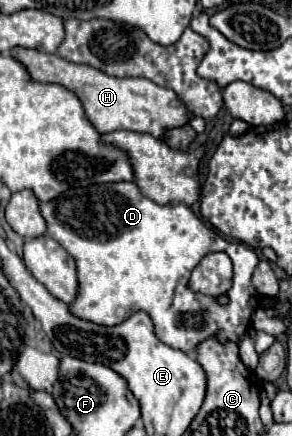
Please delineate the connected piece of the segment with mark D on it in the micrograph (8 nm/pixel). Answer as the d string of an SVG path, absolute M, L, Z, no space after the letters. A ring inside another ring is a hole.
M119 181L119 183L99 183L81 189L69 189L59 197L39 205L43 219L47 221L47 233L75 259L77 263L77 297L69 305L69 311L85 321L113 327L131 317L137 311L149 313L155 335L169 347L181 349L185 353L197 347L197 339L205 339L205 335L221 335L221 339L241 341L245 331L251 325L251 313L259 307L261 295L251 283L251 275L259 263L255 251L239 241L223 239L215 229L207 227L187 205L169 203L157 205L155 201L141 195L135 183ZM209 251L225 251L233 261L233 287L229 289L229 305L219 305L215 297L207 297L195 291L189 291L187 281L193 267L209 253Z

